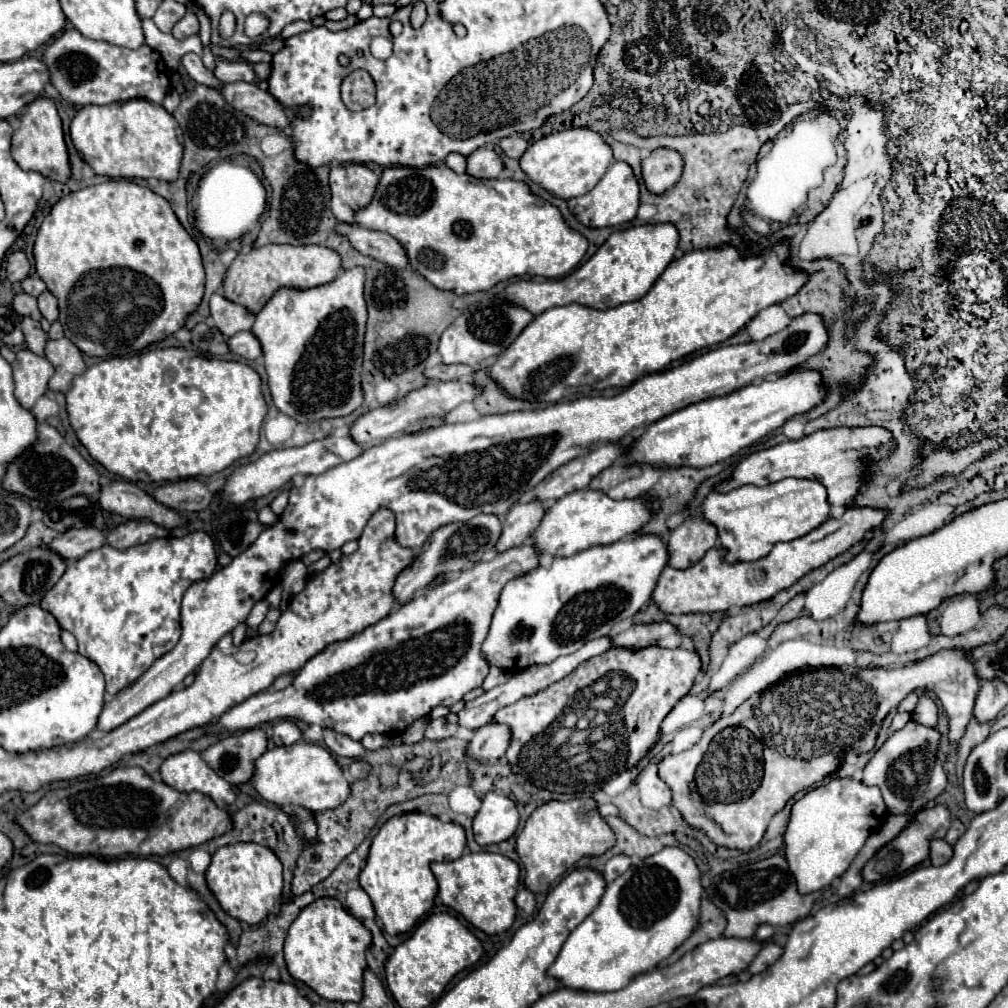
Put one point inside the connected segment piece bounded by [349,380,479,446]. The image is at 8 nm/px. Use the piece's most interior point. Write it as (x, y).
(435, 399)

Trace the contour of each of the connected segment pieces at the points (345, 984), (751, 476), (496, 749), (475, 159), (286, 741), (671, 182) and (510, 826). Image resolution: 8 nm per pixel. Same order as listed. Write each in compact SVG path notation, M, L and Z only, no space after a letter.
M319 898L301 910L285 938L285 962L295 980L311 986L321 998L331 1002L359 1002L363 998L363 972L371 930L363 926L337 898Z
M869 426L869 428L833 428L819 430L799 440L785 440L777 446L757 450L741 460L731 476L713 486L715 492L731 492L739 486L767 486L769 482L779 482L783 478L805 478L817 480L827 488L827 498L831 506L849 506L859 490L859 484L865 476L867 456L881 458L889 450L893 450L891 434L885 428Z
M491 722L475 730L473 740L469 742L469 754L479 762L495 762L505 756L509 742L511 742L509 726Z
M477 148L467 156L467 174L473 178L497 178L501 172L503 162L493 148Z
M279 720L273 726L273 742L277 746L289 746L295 744L301 738L301 730L291 720Z
M659 148L641 162L641 176L651 194L663 194L673 188L681 176L681 170L681 154L669 148Z
M489 792L483 798L483 806L473 818L473 834L479 846L499 844L509 840L519 826L519 812L513 800L503 794Z

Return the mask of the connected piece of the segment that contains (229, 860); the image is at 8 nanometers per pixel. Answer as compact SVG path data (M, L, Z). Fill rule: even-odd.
M237 842L221 846L207 868L207 884L223 910L247 924L259 924L267 918L283 892L283 866L279 858L267 846L255 842Z

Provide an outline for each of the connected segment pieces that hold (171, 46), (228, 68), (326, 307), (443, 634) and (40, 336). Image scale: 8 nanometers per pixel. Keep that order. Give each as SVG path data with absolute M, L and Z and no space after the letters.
M143 20L143 34L145 34L145 44L151 46L153 50L157 50L161 54L161 58L165 60L169 70L177 70L179 60L183 54L187 52L195 52L195 54L203 54L203 46L201 40L197 36L189 36L185 40L175 40L171 34L163 34L161 30L157 30L157 26L151 20Z
M217 60L215 70L213 70L215 78L221 82L253 82L255 74L251 70L251 66L243 60L237 62L229 62L229 60Z
M363 268L345 270L337 280L309 288L309 290L287 290L281 288L255 316L251 332L261 342L267 386L277 410L299 424L311 424L323 418L349 416L363 404L361 388L361 364L363 364L363 338L367 322L367 306L363 300Z
M531 544L511 548L497 554L489 562L481 562L469 570L463 570L455 578L423 590L411 602L397 606L381 622L365 628L363 632L327 646L323 652L313 656L293 678L293 682L283 690L263 690L245 702L227 710L211 726L203 728L203 734L239 732L257 728L263 722L273 722L279 718L301 720L307 724L319 724L321 728L335 730L353 740L361 740L365 734L385 734L403 732L415 720L425 718L433 706L453 706L467 692L479 688L489 672L489 664L481 654L481 642L485 640L493 612L497 608L499 594L503 586L533 568L539 566L539 554Z
M23 318L21 320L21 330L25 334L25 342L27 342L27 348L35 354L43 354L45 352L45 344L47 344L47 334L41 330L39 322L33 320L33 318Z

